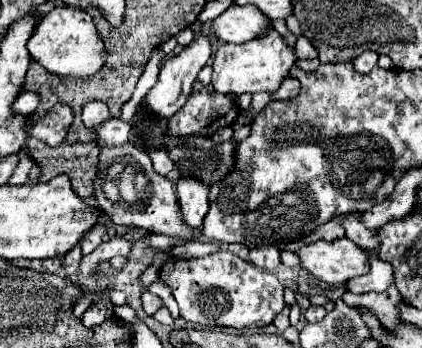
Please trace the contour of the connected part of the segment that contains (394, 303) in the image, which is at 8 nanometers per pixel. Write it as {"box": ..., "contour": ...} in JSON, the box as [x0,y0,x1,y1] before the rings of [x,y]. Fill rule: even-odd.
{"box":[345,284,405,328],"contour":[[[395,284],[387,288],[387,292],[367,292],[367,294],[345,294],[345,302],[353,308],[367,308],[383,320],[383,326],[395,328],[395,324],[403,324],[405,320],[401,318],[401,304],[405,302],[403,296],[399,296],[399,290]]]}

